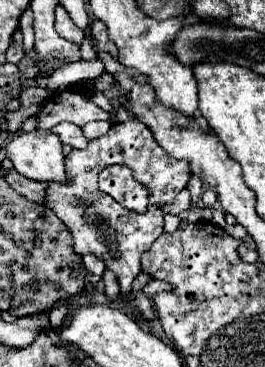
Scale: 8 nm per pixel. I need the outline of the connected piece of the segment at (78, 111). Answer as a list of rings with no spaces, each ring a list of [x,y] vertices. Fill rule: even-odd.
[[[72,88],[48,96],[36,114],[36,130],[50,130],[60,122],[72,122],[84,126],[92,120],[108,120],[110,114],[90,102],[90,90]]]

